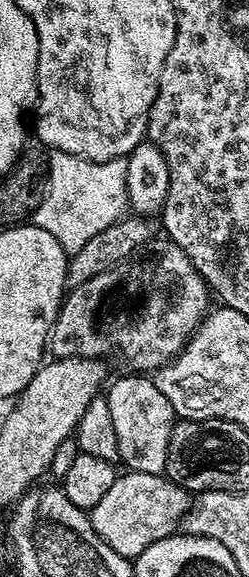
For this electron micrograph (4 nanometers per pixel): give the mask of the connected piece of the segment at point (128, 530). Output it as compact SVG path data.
M127 470L116 475L112 488L105 493L105 498L101 498L101 502L97 502L97 506L89 509L89 515L93 530L97 530L106 544L113 546L117 554L134 558L153 546L153 542L176 535L192 504L193 500L187 489L178 488L166 475Z

